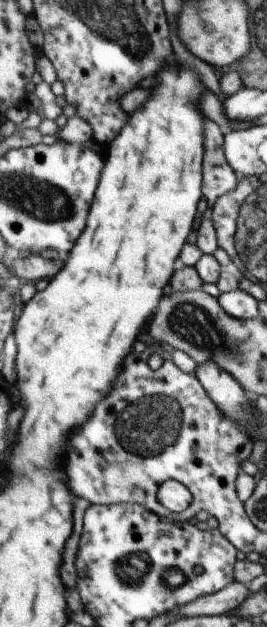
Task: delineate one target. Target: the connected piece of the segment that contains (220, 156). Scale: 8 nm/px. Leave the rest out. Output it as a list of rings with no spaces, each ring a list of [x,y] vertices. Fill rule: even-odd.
[[[213,120],[205,124],[205,160],[203,160],[203,197],[212,205],[218,196],[237,186],[238,175],[229,166],[223,152],[225,133]]]

